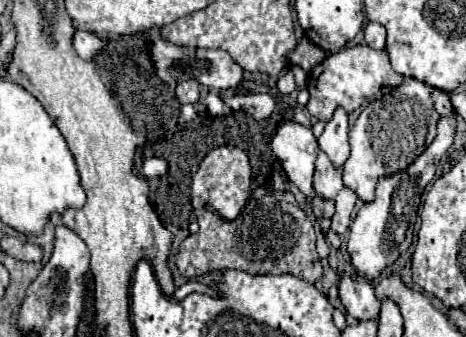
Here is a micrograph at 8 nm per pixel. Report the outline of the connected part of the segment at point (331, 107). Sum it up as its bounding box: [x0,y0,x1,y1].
[306,45,402,123]

